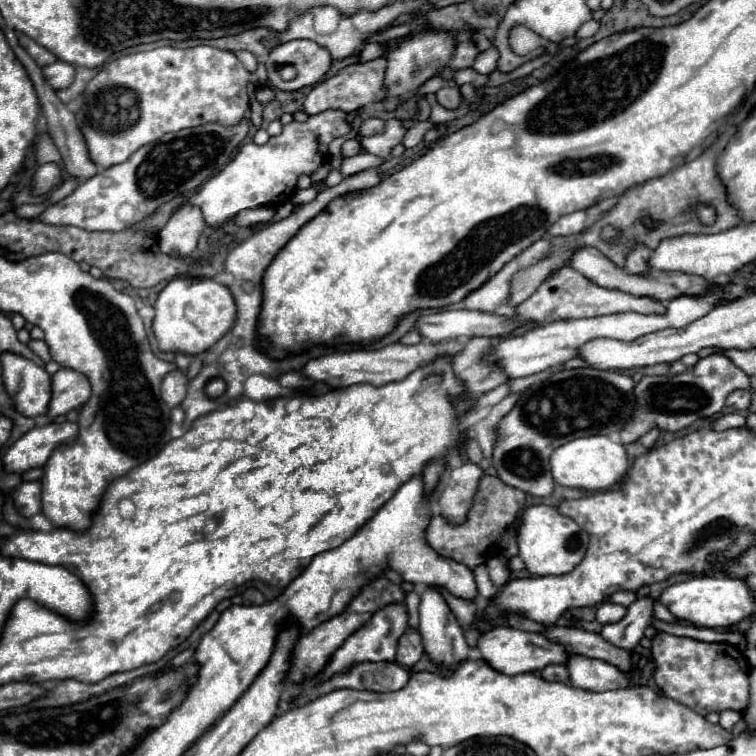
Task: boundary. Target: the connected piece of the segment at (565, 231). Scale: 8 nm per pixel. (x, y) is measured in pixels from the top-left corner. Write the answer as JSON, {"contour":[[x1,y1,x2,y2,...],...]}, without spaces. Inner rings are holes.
{"contour":[[575,211,575,213,563,215,555,225,551,225,549,233,551,233,551,237,575,235,575,233,581,233,585,229,585,223,587,223,585,211]]}

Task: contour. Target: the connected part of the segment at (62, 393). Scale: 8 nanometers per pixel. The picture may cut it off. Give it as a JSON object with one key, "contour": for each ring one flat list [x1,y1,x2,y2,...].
{"contour":[[63,367,55,375,51,375,51,401,45,415,49,417,49,421,53,421,55,417,65,415,75,407,81,407,89,397,91,385,87,377]]}

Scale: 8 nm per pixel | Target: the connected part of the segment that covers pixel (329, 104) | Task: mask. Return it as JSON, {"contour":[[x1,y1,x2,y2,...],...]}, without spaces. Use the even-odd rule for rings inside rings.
{"contour":[[385,57,373,59,373,61,365,61,365,63,353,63,343,67,339,73,335,73,333,77,327,77,325,81,317,83,313,87,313,91,307,95,305,107,309,115,317,115,321,111,327,109,341,109,345,113,351,113,363,105,381,101,385,97,385,89,383,89,383,75,385,75]]}

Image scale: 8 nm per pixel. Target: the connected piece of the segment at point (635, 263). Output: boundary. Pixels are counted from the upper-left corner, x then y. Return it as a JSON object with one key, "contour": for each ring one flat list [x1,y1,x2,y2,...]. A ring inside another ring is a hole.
{"contour":[[637,243,625,259,625,269,633,275,647,273,649,271,649,267,647,267,649,255,651,255,651,249,647,249,647,245,643,245,643,243]]}

